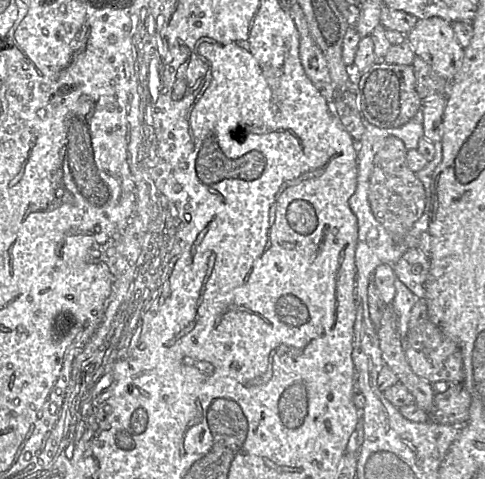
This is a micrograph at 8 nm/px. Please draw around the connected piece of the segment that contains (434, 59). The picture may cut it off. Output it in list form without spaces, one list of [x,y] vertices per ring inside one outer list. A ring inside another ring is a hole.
[[[439,17],[420,19],[406,37],[416,57],[452,83],[464,56],[452,24]]]

